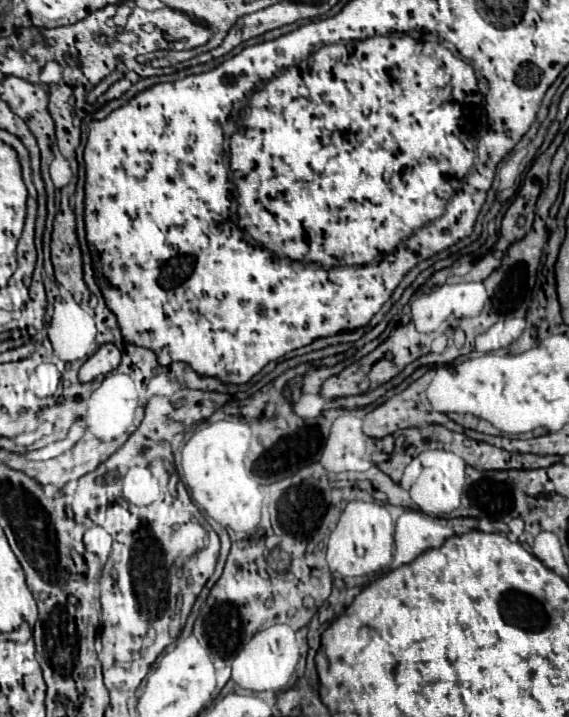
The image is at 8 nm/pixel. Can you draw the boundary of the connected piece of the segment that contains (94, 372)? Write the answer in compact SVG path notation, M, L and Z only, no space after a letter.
M104 344L98 348L96 354L92 354L84 366L80 368L80 382L92 382L100 376L110 374L120 364L120 350L114 344Z

